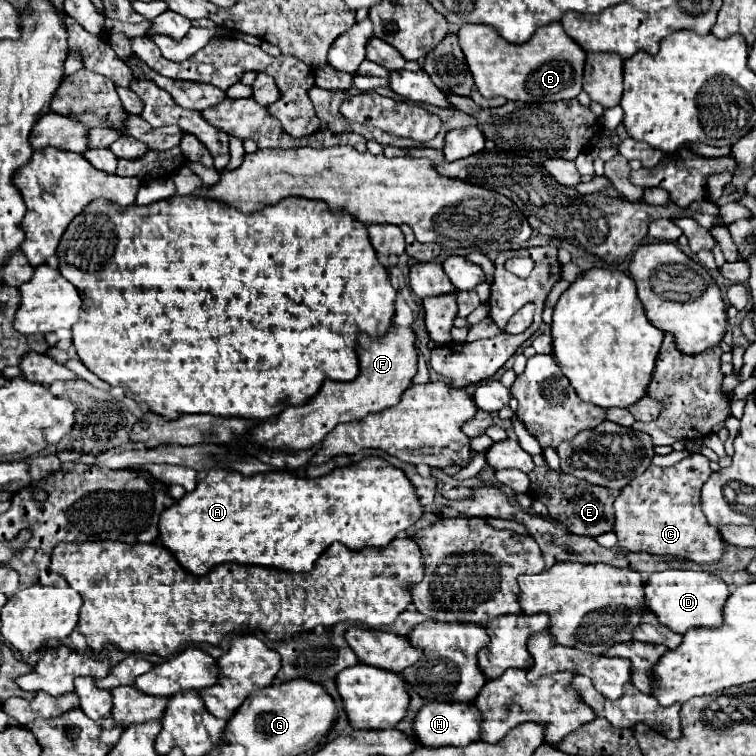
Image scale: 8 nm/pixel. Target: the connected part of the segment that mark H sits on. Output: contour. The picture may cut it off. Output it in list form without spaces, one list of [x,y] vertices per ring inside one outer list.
[[[429,701],[423,705],[423,709],[417,713],[413,723],[413,733],[425,747],[441,747],[441,745],[453,745],[453,747],[465,747],[473,741],[481,739],[481,711],[475,707],[475,703],[449,703],[449,701]]]

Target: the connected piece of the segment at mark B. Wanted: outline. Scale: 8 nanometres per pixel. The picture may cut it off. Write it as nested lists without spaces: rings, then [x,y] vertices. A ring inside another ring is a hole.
[[[551,23],[533,33],[523,45],[505,41],[493,27],[465,24],[457,33],[467,65],[475,77],[475,85],[483,97],[505,97],[507,101],[545,103],[575,99],[581,93],[581,77],[585,53],[577,49],[575,41],[563,31],[561,23]]]

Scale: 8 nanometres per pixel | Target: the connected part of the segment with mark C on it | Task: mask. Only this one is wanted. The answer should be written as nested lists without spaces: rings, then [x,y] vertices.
[[[693,453],[665,469],[651,465],[643,475],[629,481],[629,485],[621,489],[619,497],[613,503],[613,507],[615,507],[613,531],[619,539],[619,547],[625,551],[645,551],[651,555],[679,557],[679,559],[689,559],[689,561],[705,563],[705,565],[719,561],[721,555],[725,553],[725,541],[721,539],[719,529],[711,527],[707,523],[703,509],[701,509],[701,485],[709,479],[709,475],[711,475],[709,459],[701,453]]]

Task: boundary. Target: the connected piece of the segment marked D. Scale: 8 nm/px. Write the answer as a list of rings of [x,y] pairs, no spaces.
[[[667,569],[661,573],[649,573],[645,579],[645,599],[649,611],[653,611],[659,617],[659,623],[669,627],[675,633],[685,633],[693,627],[721,627],[723,613],[721,607],[725,607],[725,601],[729,599],[729,585],[719,579],[715,573],[709,571],[691,571],[691,569]]]

